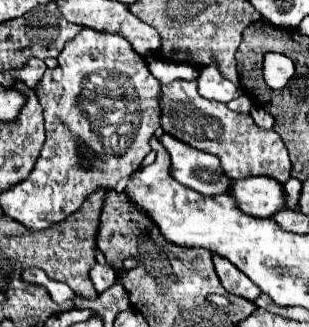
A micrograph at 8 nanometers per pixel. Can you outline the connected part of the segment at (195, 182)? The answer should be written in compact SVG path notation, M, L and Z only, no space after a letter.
M162 134L160 142L170 152L172 176L180 184L184 184L204 196L228 194L232 182L226 176L226 172L222 172L218 158L214 158L208 152L190 148L182 140L178 142L178 138L174 138L170 134Z

